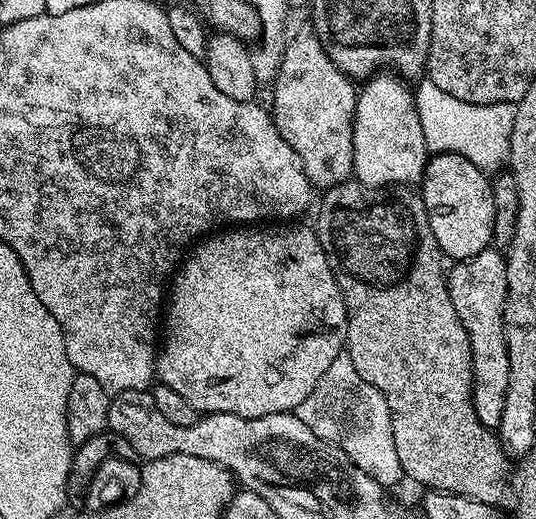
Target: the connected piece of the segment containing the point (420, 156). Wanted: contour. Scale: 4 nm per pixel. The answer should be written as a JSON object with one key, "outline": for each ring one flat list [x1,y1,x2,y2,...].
{"outline":[[377,72,360,87,353,113,353,173,364,186,412,187,420,183,421,173,425,171,430,153,423,140,423,124,419,124,414,91,404,85,408,86,396,73]]}

